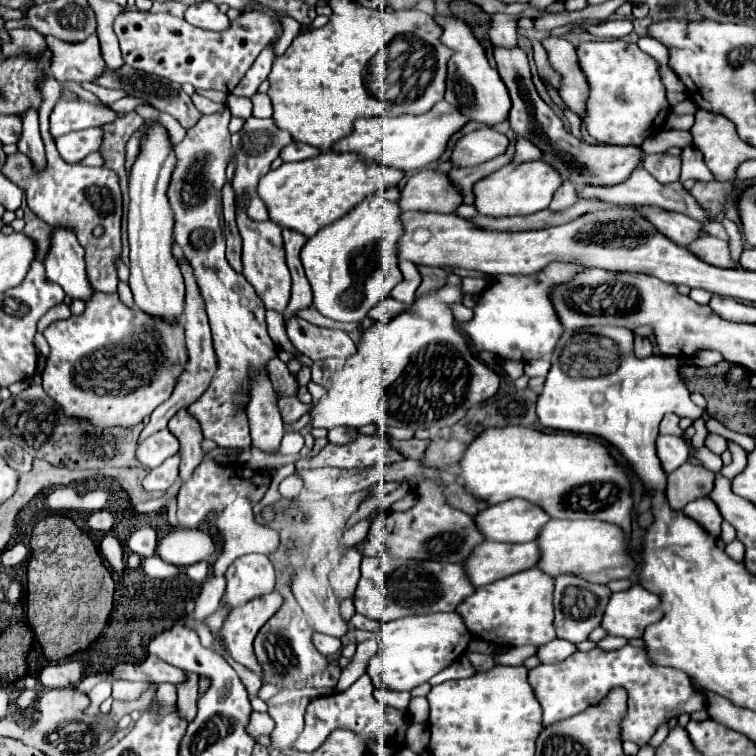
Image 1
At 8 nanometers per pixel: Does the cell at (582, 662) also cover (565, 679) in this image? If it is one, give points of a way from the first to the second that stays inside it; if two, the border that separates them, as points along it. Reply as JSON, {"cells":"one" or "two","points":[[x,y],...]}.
{"cells":"one","points":[[574,672]]}

